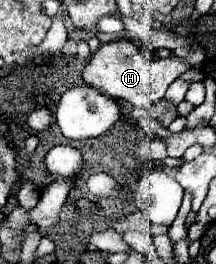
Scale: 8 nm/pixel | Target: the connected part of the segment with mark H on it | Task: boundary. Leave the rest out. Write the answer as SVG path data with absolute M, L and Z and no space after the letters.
M110 41L98 47L98 51L92 55L92 59L86 63L82 71L82 79L86 85L94 87L102 95L108 95L112 99L124 99L136 109L148 109L156 105L172 81L176 81L190 65L186 65L176 55L168 59L148 59L140 51L136 51L132 41Z

